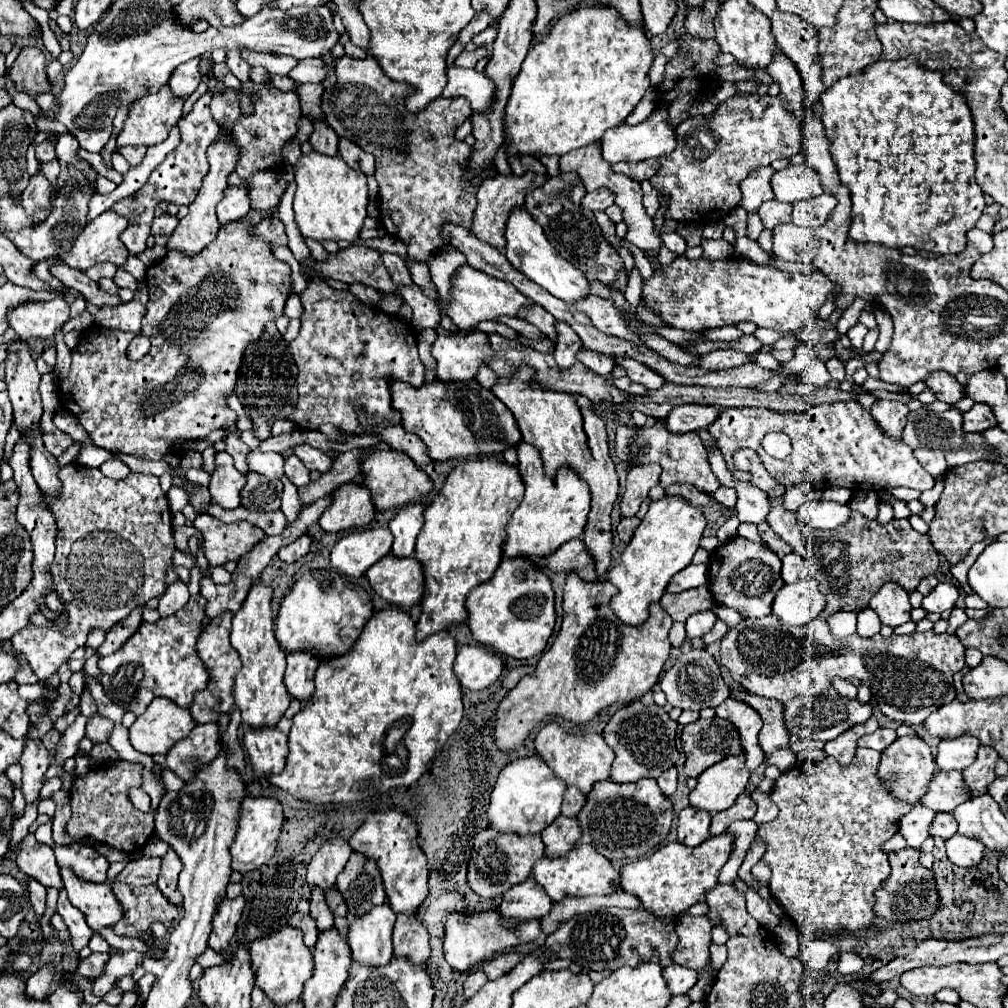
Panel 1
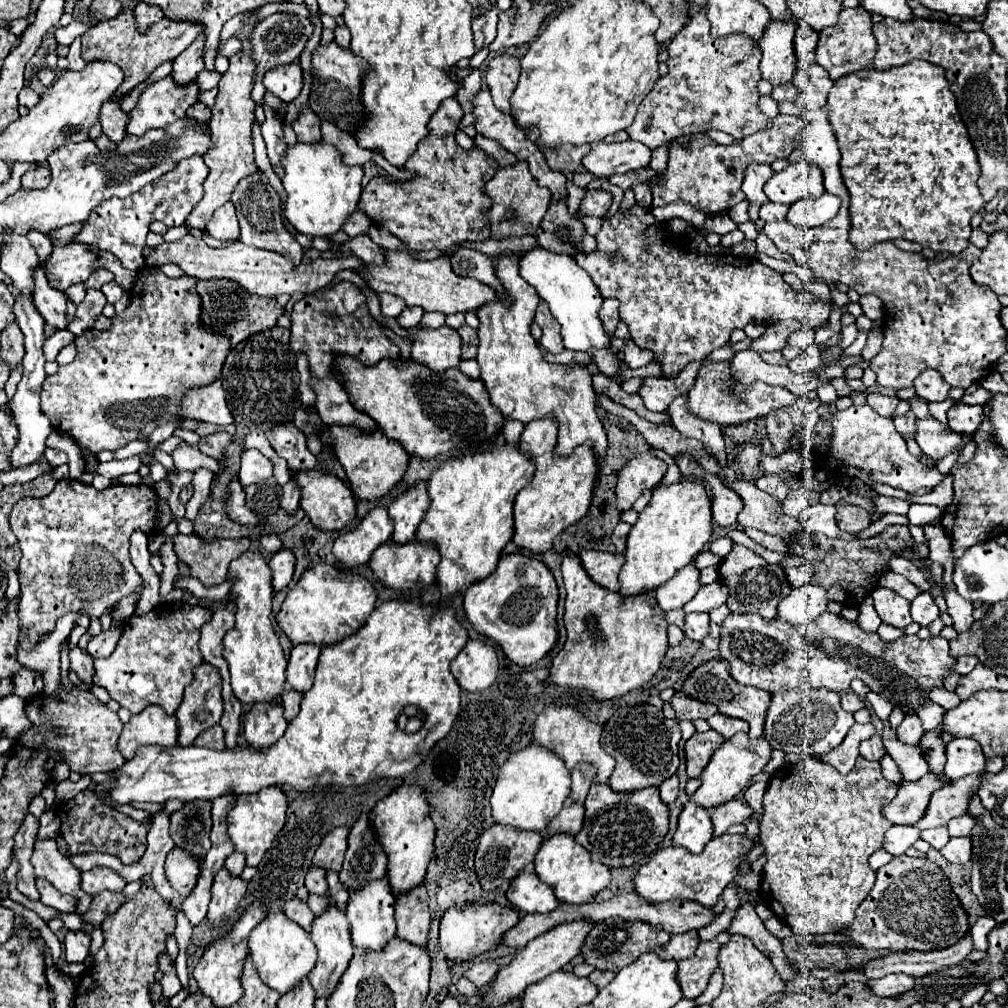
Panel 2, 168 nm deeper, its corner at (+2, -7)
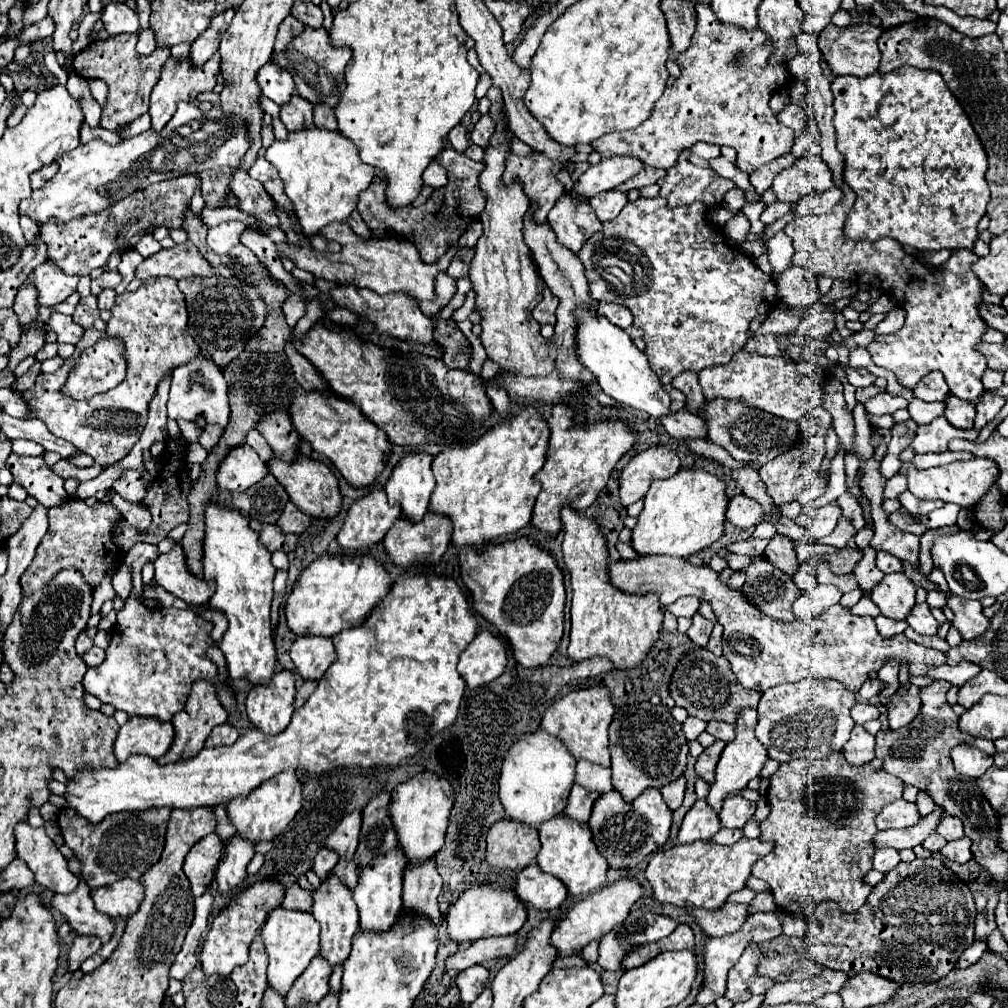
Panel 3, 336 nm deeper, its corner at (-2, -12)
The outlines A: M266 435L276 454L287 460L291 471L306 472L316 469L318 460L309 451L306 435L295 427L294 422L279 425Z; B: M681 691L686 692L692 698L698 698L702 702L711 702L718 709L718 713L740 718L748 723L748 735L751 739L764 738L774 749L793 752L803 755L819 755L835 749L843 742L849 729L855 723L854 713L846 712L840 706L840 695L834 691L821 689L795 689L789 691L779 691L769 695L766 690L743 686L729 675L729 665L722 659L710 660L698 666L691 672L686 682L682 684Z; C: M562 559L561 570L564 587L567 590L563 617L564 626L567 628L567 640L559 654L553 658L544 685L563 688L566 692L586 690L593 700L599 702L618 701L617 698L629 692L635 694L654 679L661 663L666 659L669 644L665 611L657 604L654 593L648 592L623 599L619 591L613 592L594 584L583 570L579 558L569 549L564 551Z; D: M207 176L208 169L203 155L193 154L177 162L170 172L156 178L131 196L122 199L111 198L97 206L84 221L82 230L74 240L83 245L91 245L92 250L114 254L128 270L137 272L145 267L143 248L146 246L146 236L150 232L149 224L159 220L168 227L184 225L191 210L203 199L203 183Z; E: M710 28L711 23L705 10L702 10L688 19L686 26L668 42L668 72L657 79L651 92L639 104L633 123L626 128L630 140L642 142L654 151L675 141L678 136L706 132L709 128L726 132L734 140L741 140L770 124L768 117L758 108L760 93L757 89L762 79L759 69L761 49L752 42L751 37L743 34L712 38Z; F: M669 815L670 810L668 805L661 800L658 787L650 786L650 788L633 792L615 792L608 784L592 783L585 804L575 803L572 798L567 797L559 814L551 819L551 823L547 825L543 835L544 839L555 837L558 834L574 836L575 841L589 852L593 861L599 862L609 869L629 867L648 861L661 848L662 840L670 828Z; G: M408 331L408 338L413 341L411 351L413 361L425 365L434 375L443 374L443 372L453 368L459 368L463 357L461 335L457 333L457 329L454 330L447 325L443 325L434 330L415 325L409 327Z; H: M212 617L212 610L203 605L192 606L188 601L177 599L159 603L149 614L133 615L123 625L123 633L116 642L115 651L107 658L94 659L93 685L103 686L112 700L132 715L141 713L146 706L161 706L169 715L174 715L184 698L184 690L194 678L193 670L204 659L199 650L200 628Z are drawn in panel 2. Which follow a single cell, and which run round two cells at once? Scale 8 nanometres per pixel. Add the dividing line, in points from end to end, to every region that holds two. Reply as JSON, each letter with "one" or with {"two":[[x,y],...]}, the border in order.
{"A":"one","B":{"two":[[771,695],[766,715],[763,719],[764,737]]},"C":"one","D":"one","E":"one","F":{"two":[[585,804],[583,806],[582,826],[575,836]]},"G":"one","H":"one"}

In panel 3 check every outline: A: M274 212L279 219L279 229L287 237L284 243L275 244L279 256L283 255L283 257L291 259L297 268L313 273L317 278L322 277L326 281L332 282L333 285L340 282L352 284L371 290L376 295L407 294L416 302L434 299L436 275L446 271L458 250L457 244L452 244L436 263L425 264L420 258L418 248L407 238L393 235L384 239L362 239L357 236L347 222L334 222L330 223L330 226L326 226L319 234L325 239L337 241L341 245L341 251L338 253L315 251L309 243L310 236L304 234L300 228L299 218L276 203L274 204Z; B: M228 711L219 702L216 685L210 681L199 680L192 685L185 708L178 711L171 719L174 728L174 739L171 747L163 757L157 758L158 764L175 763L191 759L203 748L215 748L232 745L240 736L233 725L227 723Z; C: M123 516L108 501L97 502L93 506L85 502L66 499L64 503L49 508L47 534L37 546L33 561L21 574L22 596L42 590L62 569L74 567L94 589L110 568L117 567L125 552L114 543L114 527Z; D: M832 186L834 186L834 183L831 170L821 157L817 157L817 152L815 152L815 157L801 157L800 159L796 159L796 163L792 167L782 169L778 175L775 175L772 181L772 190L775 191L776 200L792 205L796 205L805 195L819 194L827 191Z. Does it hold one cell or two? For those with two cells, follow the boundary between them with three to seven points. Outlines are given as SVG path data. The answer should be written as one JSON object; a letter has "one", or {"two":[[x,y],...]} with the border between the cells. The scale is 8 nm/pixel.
{"A":"one","B":{"two":[[226,722],[217,724],[210,731],[204,741],[204,747]]},"C":"one","D":"one"}

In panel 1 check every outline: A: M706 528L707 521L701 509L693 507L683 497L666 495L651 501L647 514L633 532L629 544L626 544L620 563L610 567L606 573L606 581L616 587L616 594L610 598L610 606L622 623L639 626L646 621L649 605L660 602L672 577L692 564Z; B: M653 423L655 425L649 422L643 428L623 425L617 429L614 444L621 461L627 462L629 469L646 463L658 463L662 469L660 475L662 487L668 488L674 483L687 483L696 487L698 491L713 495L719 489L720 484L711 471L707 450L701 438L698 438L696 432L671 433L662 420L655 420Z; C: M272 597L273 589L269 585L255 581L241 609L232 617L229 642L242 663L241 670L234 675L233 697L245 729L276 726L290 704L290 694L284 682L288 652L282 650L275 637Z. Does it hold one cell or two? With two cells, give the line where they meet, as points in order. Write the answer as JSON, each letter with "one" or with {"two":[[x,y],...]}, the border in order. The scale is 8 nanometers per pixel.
{"A":"one","B":"one","C":"one"}

